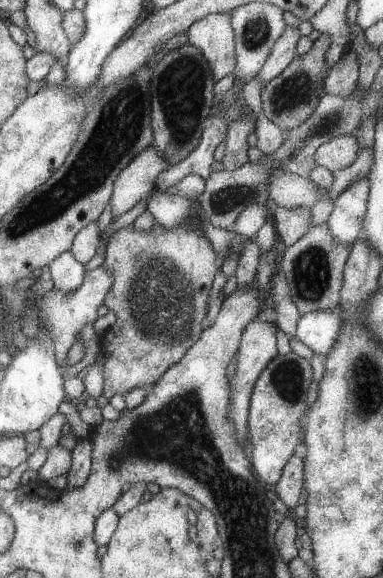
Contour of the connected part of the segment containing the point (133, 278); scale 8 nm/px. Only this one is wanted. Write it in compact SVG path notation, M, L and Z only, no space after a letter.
M154 223L149 229L146 230L135 230L132 224L126 227L119 228L113 234L108 237L106 249L104 251L104 260L102 266L112 275L113 281L111 287L106 291L103 304L113 311L115 314L115 322L110 327L113 331L111 335L105 335L107 341L103 341L103 354L101 355L104 359L102 376L102 393L104 397L109 399L113 397L115 393L119 395L125 395L130 389L134 387L143 386L150 388L159 376L174 363L177 363L178 359L183 357L185 351L189 349L197 341L199 334L201 333L201 319L206 314L207 304L209 299L207 293L211 287L211 281L213 281L213 275L215 275L215 257L216 253L213 251L211 244L208 239L202 234L202 229L199 226L193 224L192 226L175 226L172 228L164 228L157 223Z

